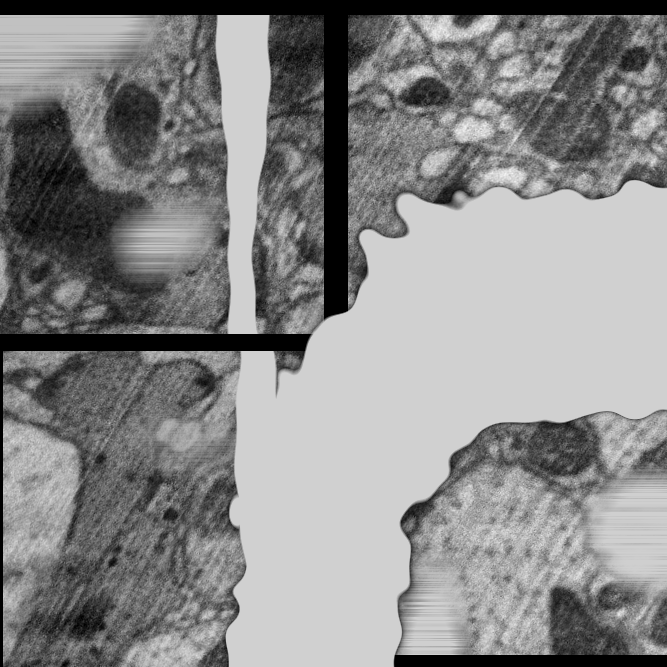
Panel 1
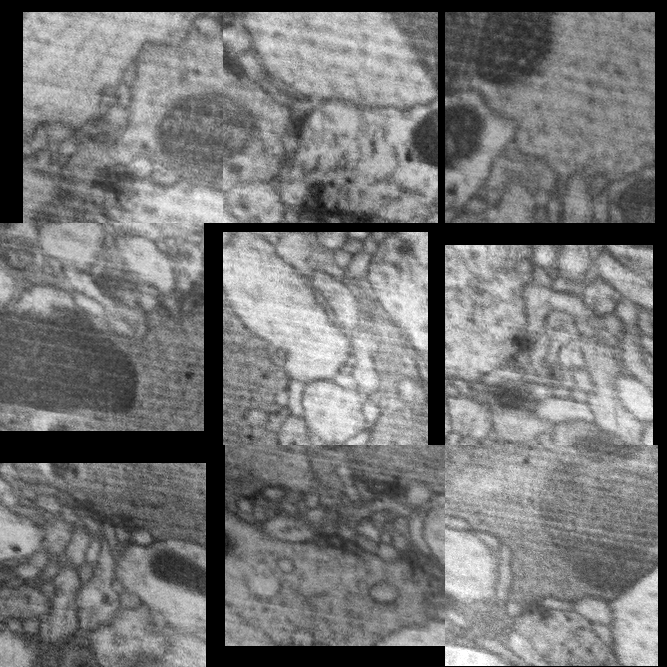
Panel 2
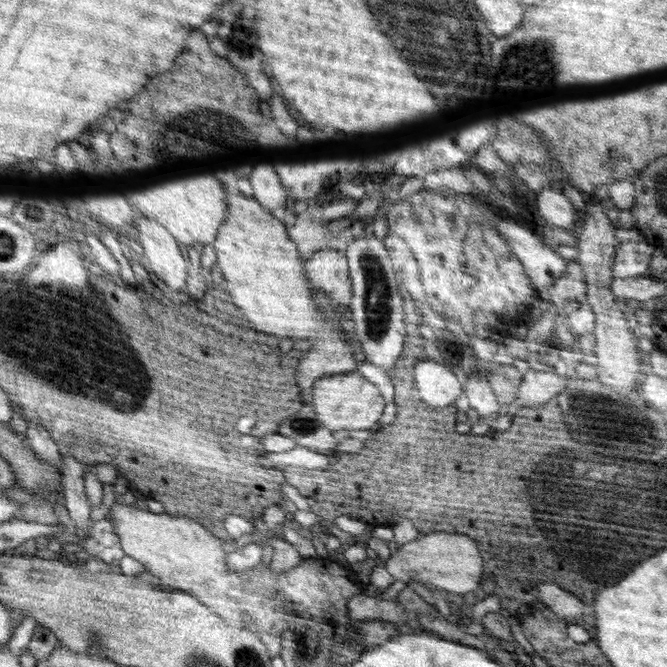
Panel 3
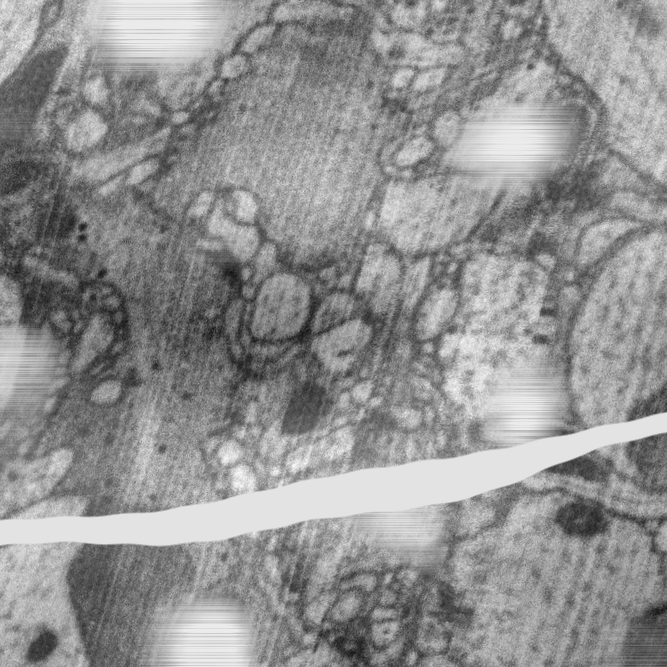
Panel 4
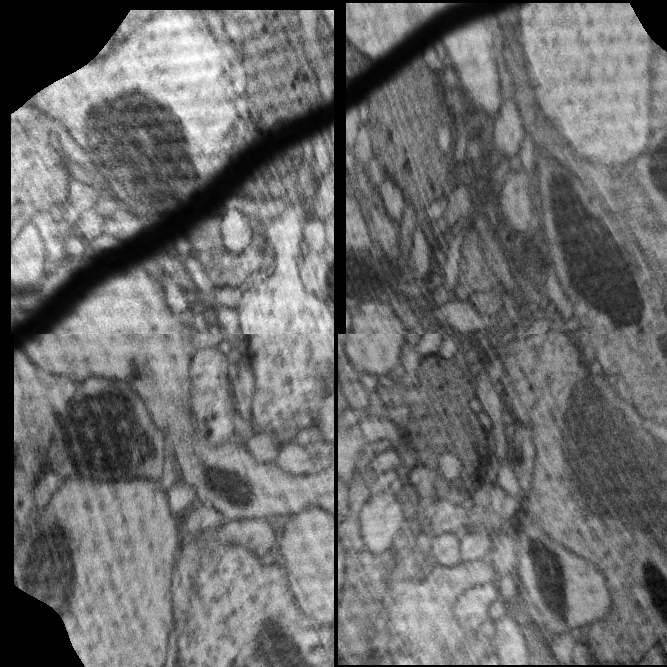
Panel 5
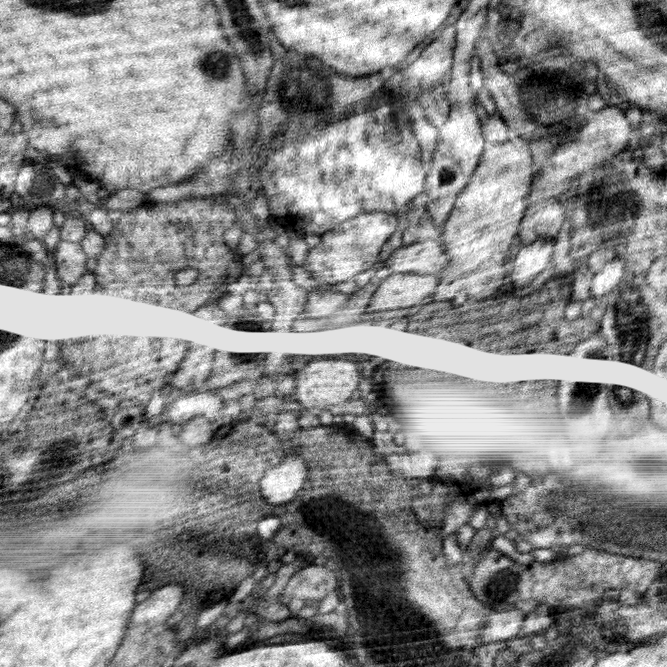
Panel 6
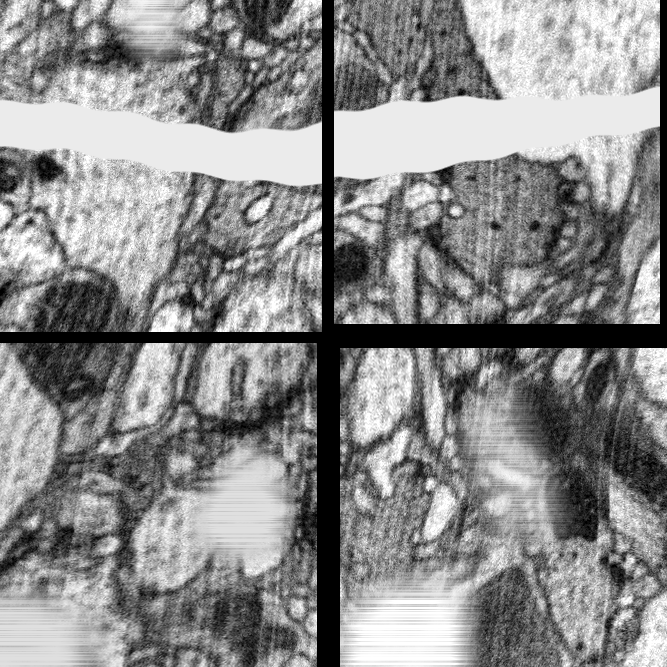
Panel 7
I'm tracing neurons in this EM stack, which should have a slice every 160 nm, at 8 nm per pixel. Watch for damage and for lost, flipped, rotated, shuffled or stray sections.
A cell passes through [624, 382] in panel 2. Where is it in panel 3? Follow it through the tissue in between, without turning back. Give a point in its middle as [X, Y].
[664, 398]

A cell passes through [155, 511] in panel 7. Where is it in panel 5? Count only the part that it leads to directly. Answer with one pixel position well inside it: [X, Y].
[319, 563]

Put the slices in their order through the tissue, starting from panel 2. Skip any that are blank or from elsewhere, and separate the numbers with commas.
2, 3, 4, 6, 1, 7, 5

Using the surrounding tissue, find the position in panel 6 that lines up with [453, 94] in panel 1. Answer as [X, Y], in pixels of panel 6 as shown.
[605, 328]

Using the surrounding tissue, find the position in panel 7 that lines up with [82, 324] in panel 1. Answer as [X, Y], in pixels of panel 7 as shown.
[555, 285]

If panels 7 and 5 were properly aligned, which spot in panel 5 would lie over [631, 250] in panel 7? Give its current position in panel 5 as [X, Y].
[503, 55]

